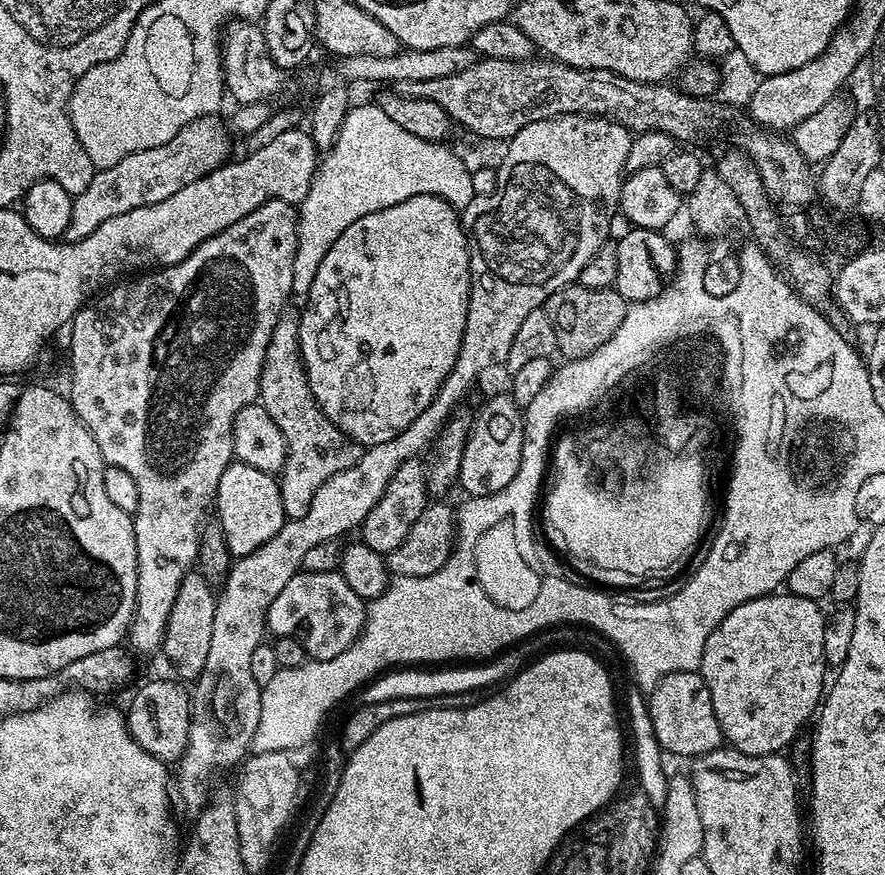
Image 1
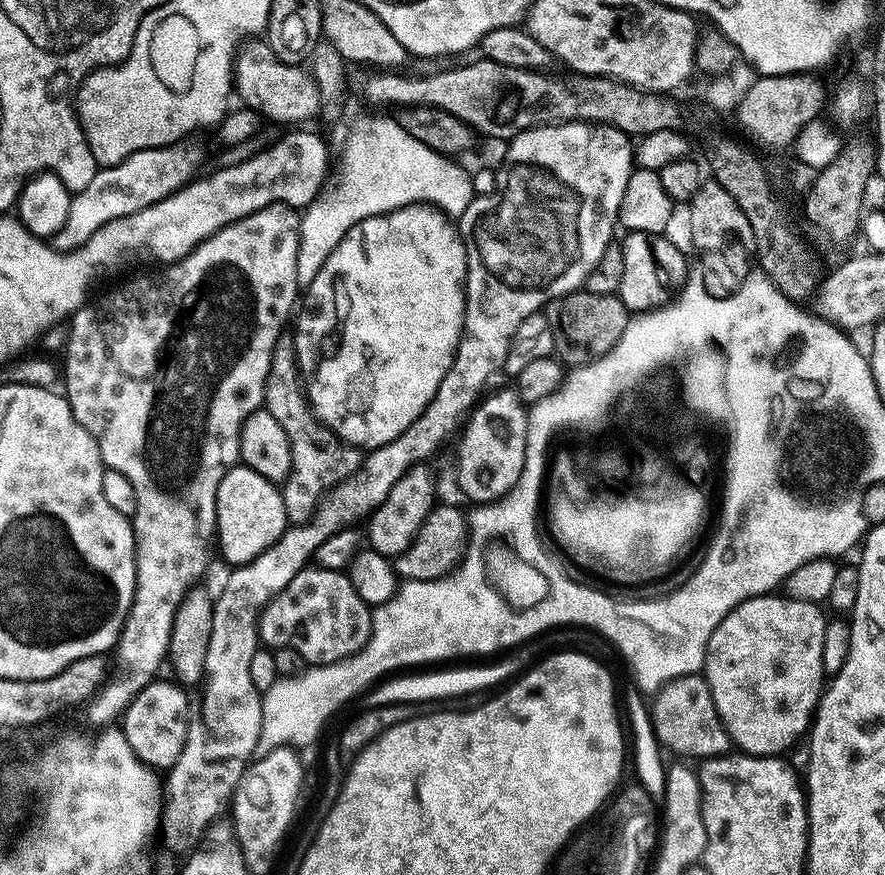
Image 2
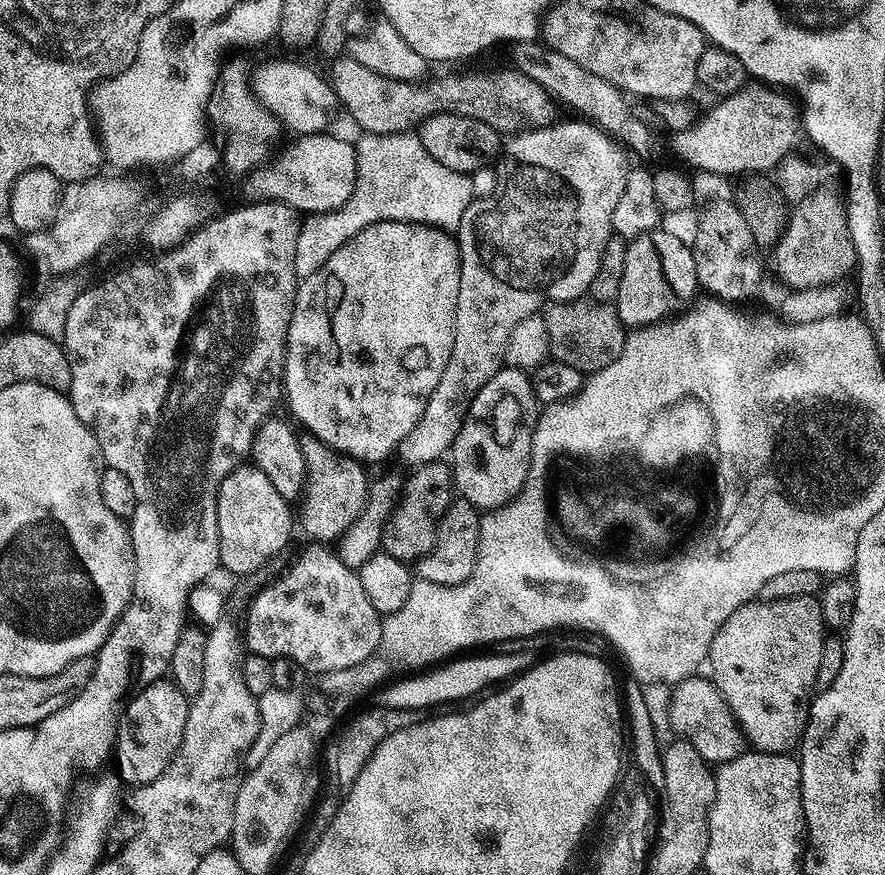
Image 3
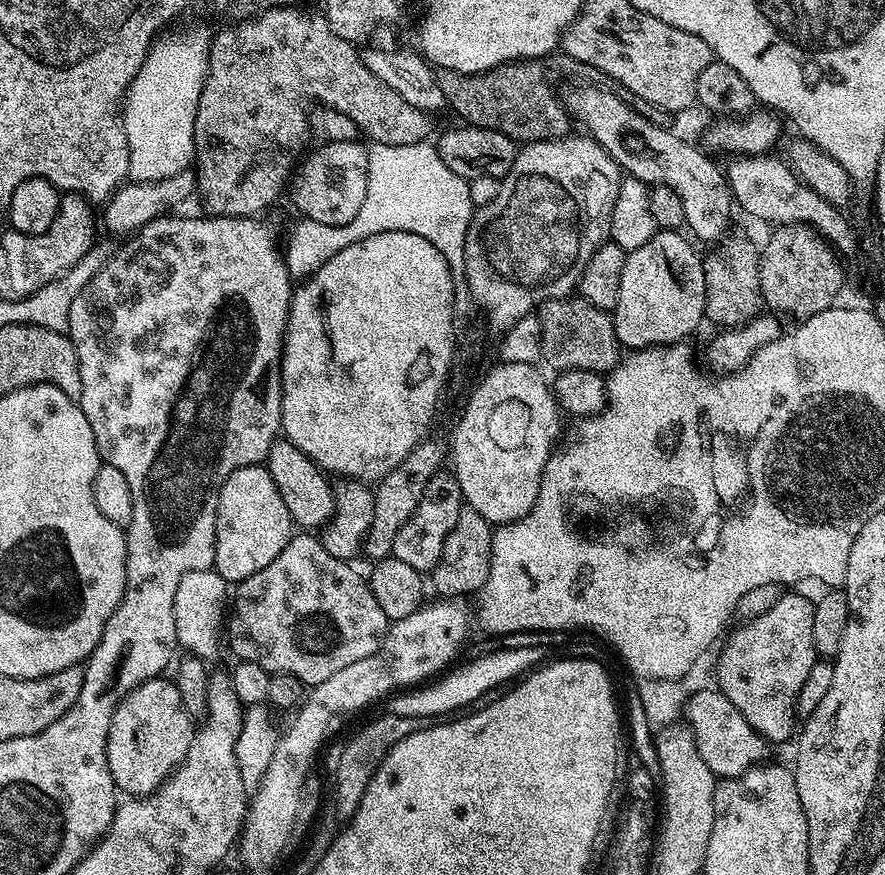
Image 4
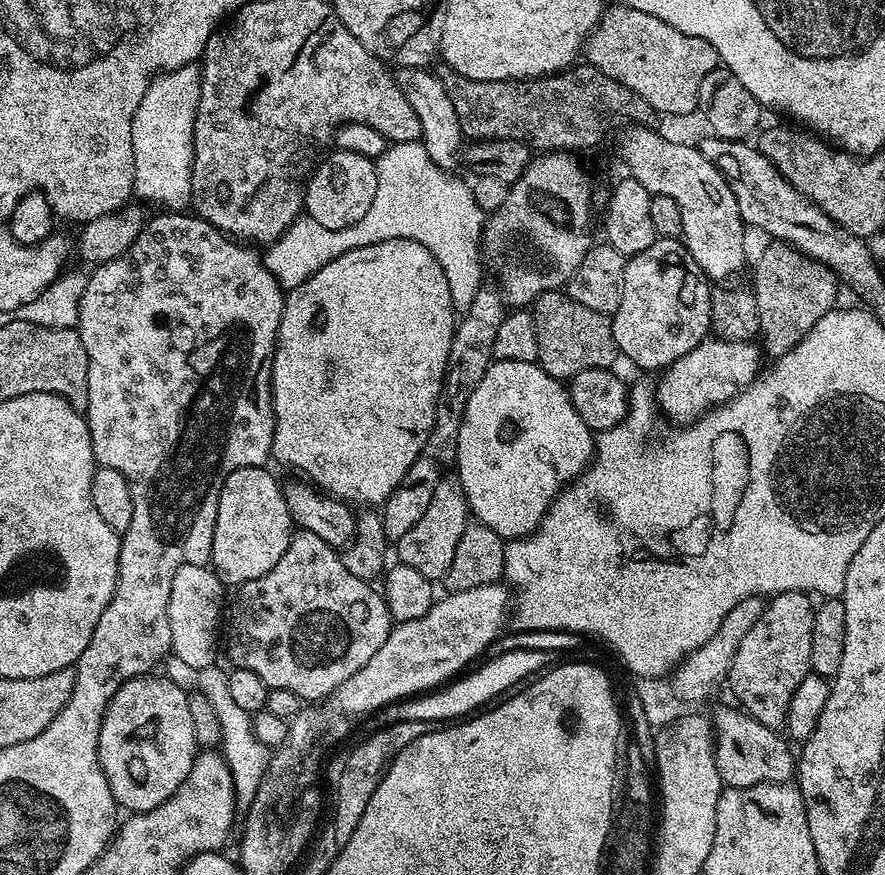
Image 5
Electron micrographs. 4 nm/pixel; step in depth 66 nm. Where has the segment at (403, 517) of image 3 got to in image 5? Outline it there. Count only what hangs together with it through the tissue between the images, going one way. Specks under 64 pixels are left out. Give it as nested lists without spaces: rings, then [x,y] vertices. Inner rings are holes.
[[[441,478],[438,486],[434,486],[434,498],[430,498],[430,506],[426,506],[426,514],[402,534],[400,540],[395,541],[395,559],[406,566],[414,566],[418,574],[433,582],[443,581],[444,575],[450,570],[450,562],[454,562],[454,550],[458,550],[458,538],[470,523],[470,509],[468,499],[464,496],[464,489],[455,479]]]

